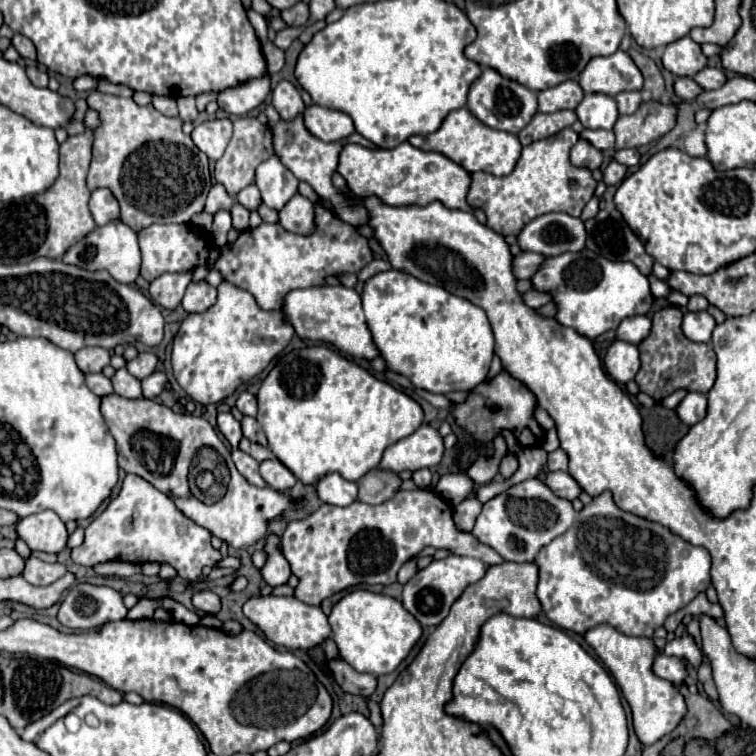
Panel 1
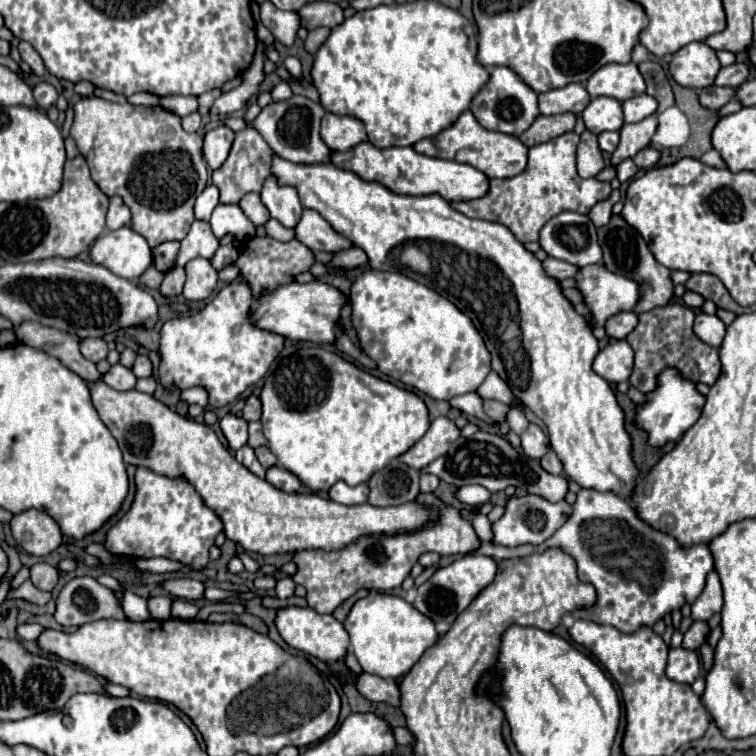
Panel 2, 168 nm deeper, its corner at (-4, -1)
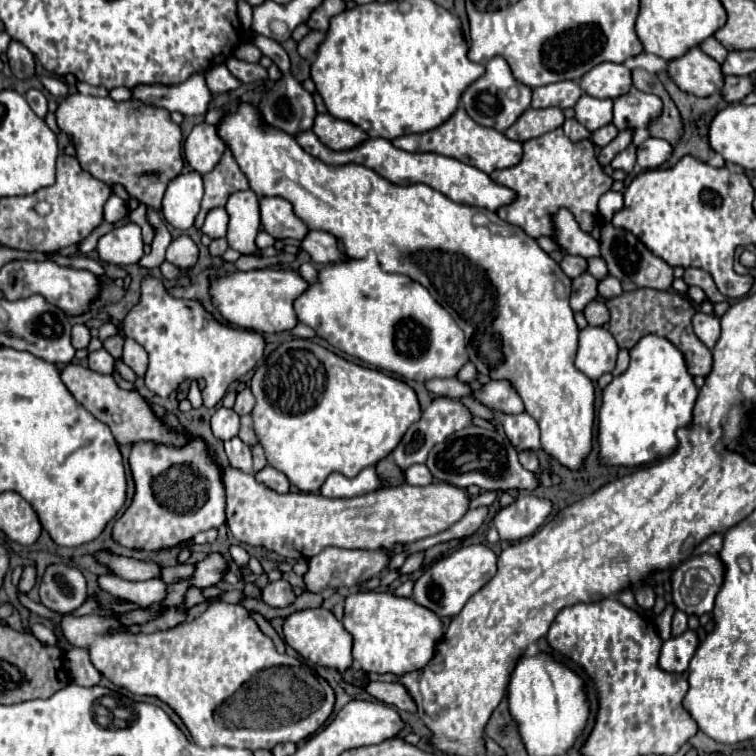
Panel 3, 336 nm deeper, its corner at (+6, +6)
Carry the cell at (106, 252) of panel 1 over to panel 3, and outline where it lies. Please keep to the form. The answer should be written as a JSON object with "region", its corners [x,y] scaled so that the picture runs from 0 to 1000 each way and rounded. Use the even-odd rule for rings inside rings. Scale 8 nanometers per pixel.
{"region":[[[179,295],[149,303],[131,313],[128,319],[131,343],[149,351],[176,351],[189,340],[189,319],[187,303]]]}

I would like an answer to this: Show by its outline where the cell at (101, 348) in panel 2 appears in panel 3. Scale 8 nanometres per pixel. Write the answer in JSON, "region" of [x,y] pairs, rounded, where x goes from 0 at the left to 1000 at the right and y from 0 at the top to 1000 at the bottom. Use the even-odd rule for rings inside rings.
{"region":[[[99,430],[97,440],[94,440],[94,454],[99,462],[112,462],[120,451],[120,440],[112,430]]]}

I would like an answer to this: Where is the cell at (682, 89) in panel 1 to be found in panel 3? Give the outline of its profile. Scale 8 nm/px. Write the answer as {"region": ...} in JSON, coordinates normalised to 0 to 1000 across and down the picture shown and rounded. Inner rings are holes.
{"region":[[[959,102],[951,123],[954,128],[959,128],[962,136],[975,136],[993,120],[996,120],[993,102]]]}

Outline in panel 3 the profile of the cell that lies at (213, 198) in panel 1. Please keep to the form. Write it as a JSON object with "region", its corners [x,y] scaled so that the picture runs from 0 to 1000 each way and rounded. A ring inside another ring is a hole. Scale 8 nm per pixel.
{"region":[[[261,226],[229,237],[216,261],[216,287],[234,303],[250,303],[266,279],[269,239]]]}

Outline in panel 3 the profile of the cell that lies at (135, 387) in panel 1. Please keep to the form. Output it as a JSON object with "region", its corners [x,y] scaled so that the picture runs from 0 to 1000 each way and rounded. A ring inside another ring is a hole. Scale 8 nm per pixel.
{"region":[[[139,462],[118,467],[118,488],[120,491],[144,496],[144,493],[149,493],[149,485],[152,485],[152,475]]]}

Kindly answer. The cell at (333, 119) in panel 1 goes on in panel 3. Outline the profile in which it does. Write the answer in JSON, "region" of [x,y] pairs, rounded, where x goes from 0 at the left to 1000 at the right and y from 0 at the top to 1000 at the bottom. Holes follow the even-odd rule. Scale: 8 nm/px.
{"region":[[[422,149],[417,155],[414,176],[422,181],[422,187],[427,192],[433,192],[440,200],[467,197],[470,192],[475,192],[485,184],[485,176],[480,171],[475,171],[472,165],[467,165],[462,160],[443,157],[435,149]]]}

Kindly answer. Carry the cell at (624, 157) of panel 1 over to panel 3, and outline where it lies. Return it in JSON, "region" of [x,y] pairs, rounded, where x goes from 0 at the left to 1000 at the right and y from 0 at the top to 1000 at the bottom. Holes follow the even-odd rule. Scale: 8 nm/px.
{"region":[[[858,181],[843,194],[843,218],[851,226],[853,224],[866,224],[888,208],[888,200],[890,200],[890,194],[882,187]]]}

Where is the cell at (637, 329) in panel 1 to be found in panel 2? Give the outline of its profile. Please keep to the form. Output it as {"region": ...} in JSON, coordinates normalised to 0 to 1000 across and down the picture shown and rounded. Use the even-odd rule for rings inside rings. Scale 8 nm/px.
{"region":[[[819,413],[800,426],[800,439],[806,447],[821,450],[829,444],[829,439],[835,439],[835,434],[840,434],[840,423],[843,423],[843,415],[837,413]]]}

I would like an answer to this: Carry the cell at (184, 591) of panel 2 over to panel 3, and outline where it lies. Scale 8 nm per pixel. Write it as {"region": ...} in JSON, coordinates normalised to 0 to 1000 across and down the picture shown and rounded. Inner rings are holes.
{"region":[[[139,729],[126,734],[134,745],[144,747],[155,763],[171,766],[171,769],[194,769],[194,766],[213,766],[213,750],[208,745],[192,745],[179,742],[168,737],[152,737]]]}

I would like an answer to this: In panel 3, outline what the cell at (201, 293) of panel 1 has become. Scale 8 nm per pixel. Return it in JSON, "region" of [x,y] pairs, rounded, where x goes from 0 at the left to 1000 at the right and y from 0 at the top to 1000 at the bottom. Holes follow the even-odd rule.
{"region":[[[239,311],[229,316],[229,321],[221,329],[221,345],[237,353],[239,358],[250,358],[261,348],[261,324],[253,319],[253,313]]]}

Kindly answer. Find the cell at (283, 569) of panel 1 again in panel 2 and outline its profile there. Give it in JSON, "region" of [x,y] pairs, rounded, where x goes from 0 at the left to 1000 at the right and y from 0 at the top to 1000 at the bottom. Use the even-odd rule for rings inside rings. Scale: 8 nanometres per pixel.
{"region":[[[374,765],[366,770],[364,783],[366,783],[366,791],[385,791],[390,783],[390,770],[385,765]]]}

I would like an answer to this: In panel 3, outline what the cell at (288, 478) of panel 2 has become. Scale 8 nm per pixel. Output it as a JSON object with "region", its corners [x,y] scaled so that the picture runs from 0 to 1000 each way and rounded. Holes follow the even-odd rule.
{"region":[[[353,615],[353,618],[345,620],[345,623],[340,623],[340,626],[337,626],[337,634],[340,634],[343,639],[358,644],[358,647],[366,649],[366,652],[380,652],[382,644],[385,644],[385,639],[382,639],[382,634],[377,631],[377,626],[361,620],[358,615]]]}

